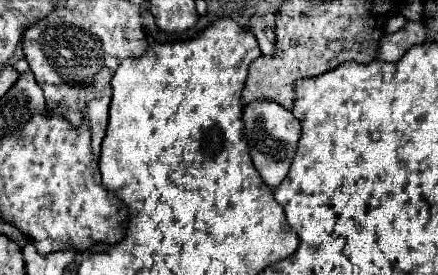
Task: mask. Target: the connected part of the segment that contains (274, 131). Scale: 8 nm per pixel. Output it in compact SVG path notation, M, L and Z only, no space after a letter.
M275 101L249 103L245 107L243 121L245 121L245 133L247 133L253 165L257 167L259 175L263 177L263 181L269 187L275 189L287 177L289 165L291 165L293 157L295 157L297 143L299 143L299 137L301 137L301 125L293 117L293 113L289 113L285 107L281 107Z

